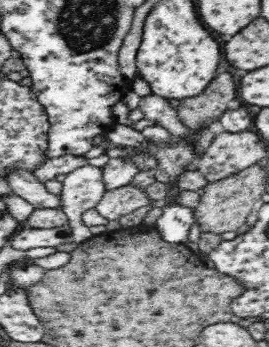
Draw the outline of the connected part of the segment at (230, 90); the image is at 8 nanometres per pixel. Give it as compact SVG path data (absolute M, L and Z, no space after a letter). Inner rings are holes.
M217 73L213 83L195 97L181 99L177 110L183 125L190 129L205 127L217 121L223 111L229 109L229 101L235 99L235 81L231 73Z

